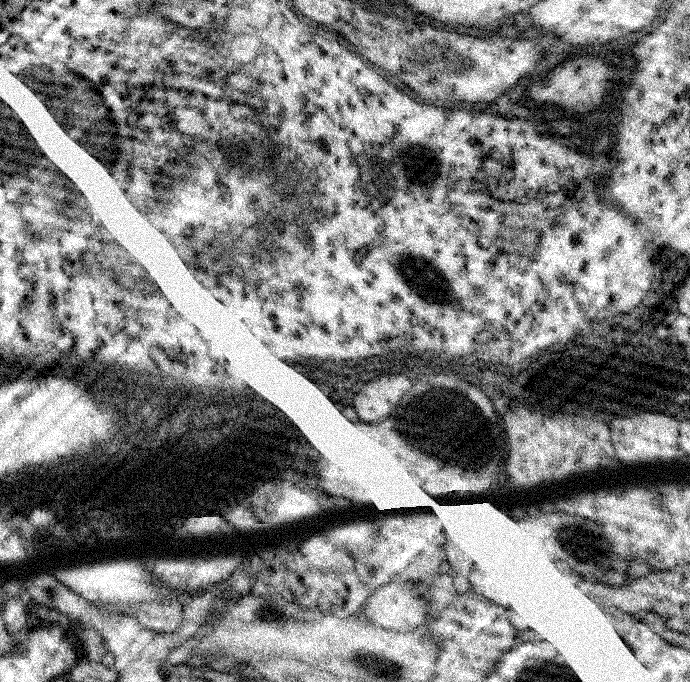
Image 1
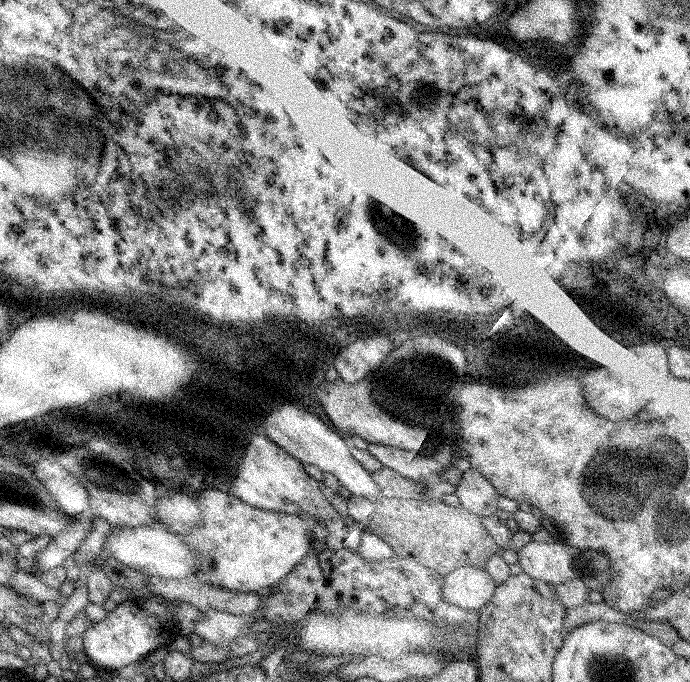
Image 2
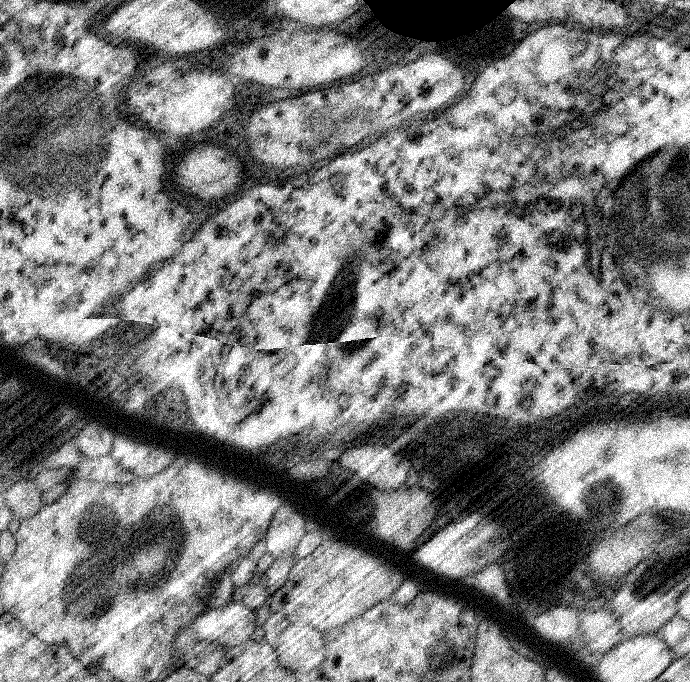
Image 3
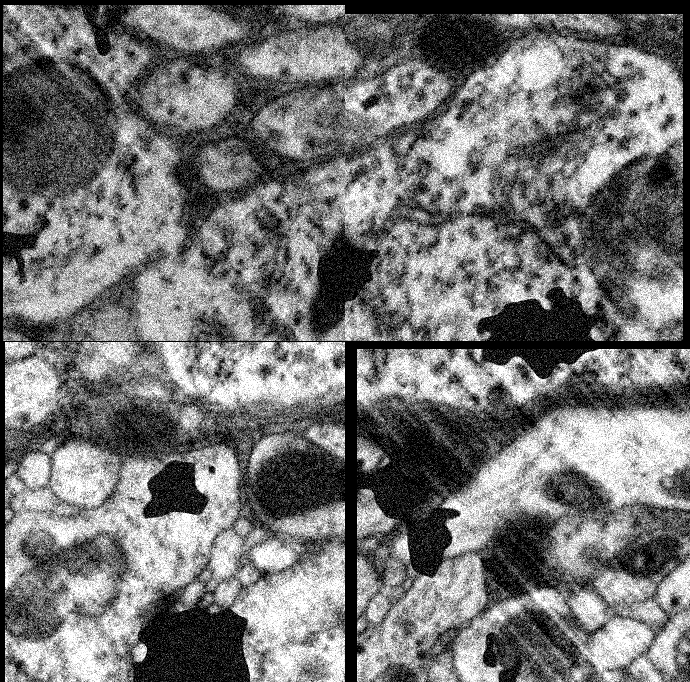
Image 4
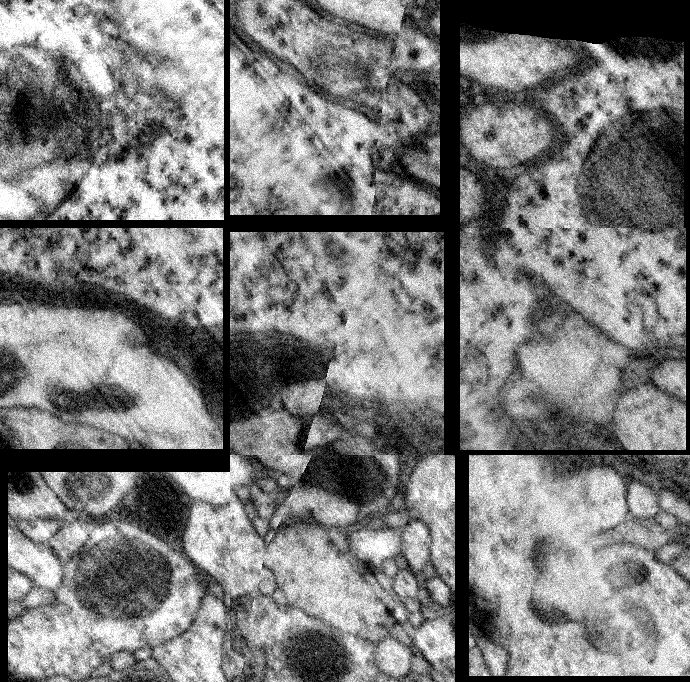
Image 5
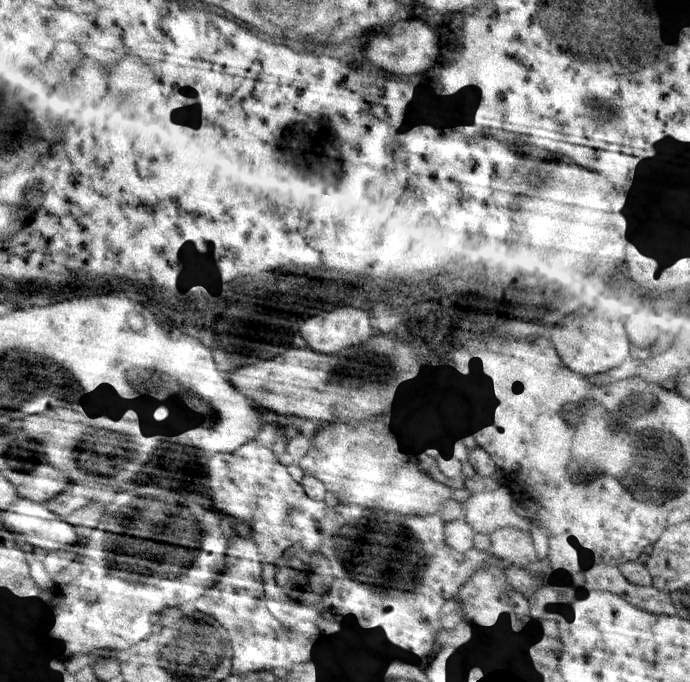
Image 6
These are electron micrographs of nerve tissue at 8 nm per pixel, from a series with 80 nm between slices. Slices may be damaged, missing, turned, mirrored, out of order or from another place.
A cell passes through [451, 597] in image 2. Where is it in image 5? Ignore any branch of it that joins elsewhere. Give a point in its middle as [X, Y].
[394, 658]

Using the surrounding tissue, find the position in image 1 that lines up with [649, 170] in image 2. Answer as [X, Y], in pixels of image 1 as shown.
[667, 218]

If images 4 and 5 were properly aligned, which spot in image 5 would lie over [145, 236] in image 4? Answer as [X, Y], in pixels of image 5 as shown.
[545, 253]

